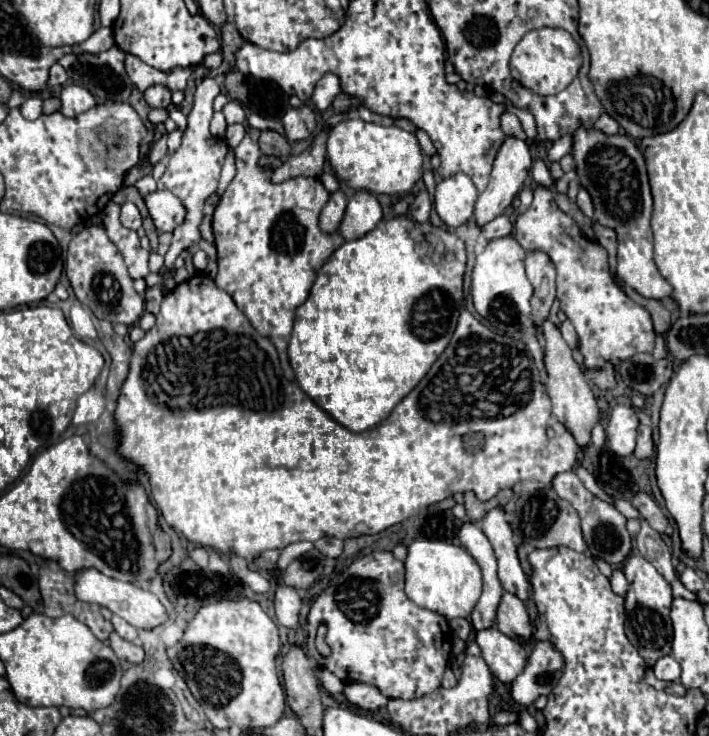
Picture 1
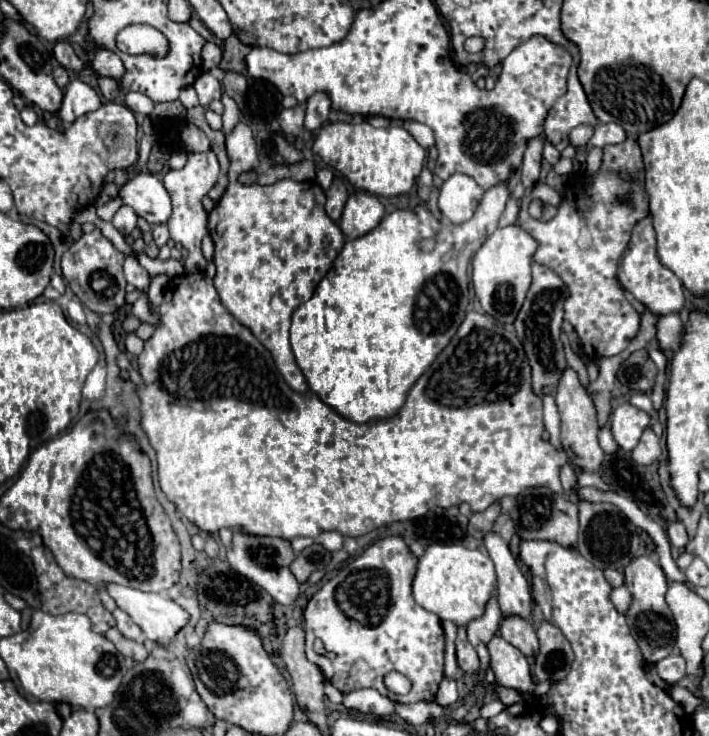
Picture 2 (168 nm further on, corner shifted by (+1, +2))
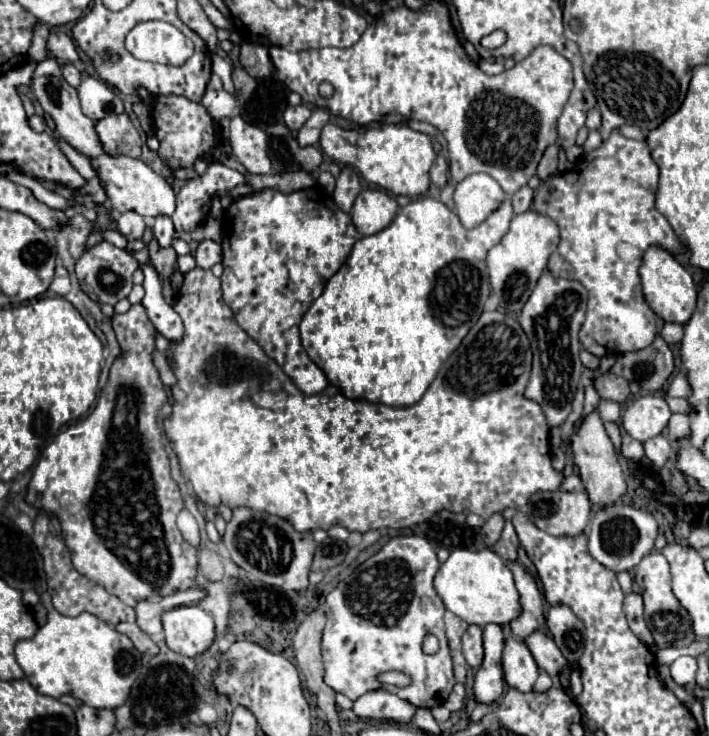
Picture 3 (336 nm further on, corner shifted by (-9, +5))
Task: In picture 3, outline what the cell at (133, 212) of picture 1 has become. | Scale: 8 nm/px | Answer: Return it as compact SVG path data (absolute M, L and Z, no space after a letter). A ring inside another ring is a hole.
M128 211L128 213L118 215L118 231L126 239L142 239L144 229L146 229L146 223L144 223L144 217L142 215L138 215L134 211Z

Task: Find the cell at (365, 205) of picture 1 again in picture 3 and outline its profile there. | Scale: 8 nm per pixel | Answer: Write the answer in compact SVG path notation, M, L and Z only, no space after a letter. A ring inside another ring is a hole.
M366 189L362 191L352 207L352 221L360 235L372 235L386 229L398 211L398 203L386 191Z

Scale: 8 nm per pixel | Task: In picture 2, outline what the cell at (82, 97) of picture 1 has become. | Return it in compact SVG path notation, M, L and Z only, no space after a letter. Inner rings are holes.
M74 80L64 90L64 100L62 108L58 110L58 118L64 122L64 126L70 126L82 114L98 110L100 104L102 104L100 96L96 94L94 88L90 88L80 80Z

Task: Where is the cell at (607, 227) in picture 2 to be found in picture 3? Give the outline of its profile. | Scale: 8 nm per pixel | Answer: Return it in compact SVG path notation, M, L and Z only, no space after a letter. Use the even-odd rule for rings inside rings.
M614 129L610 137L600 143L598 149L586 153L586 157L580 163L576 163L570 171L558 173L542 181L534 195L534 209L540 211L542 215L552 217L560 227L560 243L548 261L548 271L558 277L578 279L588 289L590 295L588 311L586 311L586 321L580 329L580 341L582 347L596 357L640 351L648 347L658 333L656 329L658 317L644 301L638 269L642 265L646 249L652 245L668 249L668 253L672 255L686 253L686 245L678 239L668 219L660 211L656 211L654 207L656 187L658 187L658 167L650 157L646 141L628 139L620 133L620 129ZM618 249L634 249L634 259L628 259L624 255L622 261L620 255L616 253Z

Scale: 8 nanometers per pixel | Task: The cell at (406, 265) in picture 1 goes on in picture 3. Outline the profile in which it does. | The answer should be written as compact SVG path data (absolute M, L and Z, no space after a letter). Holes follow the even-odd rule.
M420 197L412 203L408 203L406 207L400 209L400 213L394 217L394 221L382 229L376 235L370 237L362 237L354 247L350 257L346 259L346 263L340 267L340 271L336 275L332 275L324 287L324 293L310 305L310 309L306 311L306 315L302 317L300 323L300 335L302 335L302 347L306 349L308 357L322 367L322 371L326 373L328 381L332 385L336 385L346 397L350 399L366 399L370 403L384 403L384 405L392 405L392 407L408 407L414 405L416 401L420 401L420 397L424 395L424 391L428 389L428 385L434 381L436 373L440 371L442 363L452 355L452 351L462 343L462 339L466 337L466 333L470 331L470 327L478 321L480 313L482 313L482 305L490 295L490 281L486 275L486 253L488 249L492 249L506 233L510 227L510 221L514 217L512 211L512 203L510 199L506 199L500 209L496 209L484 223L480 223L474 229L464 229L458 215L454 211L450 211L442 201L432 199L432 197Z

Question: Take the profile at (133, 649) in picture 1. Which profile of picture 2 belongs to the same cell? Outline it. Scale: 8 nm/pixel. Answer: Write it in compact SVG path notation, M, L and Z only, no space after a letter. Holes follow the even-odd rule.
M110 628L106 634L104 634L116 648L118 648L118 652L122 652L124 656L128 656L128 658L134 658L134 660L138 660L138 662L142 662L142 660L146 660L146 656L148 656L148 652L146 652L146 648L142 646L142 644L138 644L138 642L134 642L134 640L128 640L128 638L124 638L116 628Z

